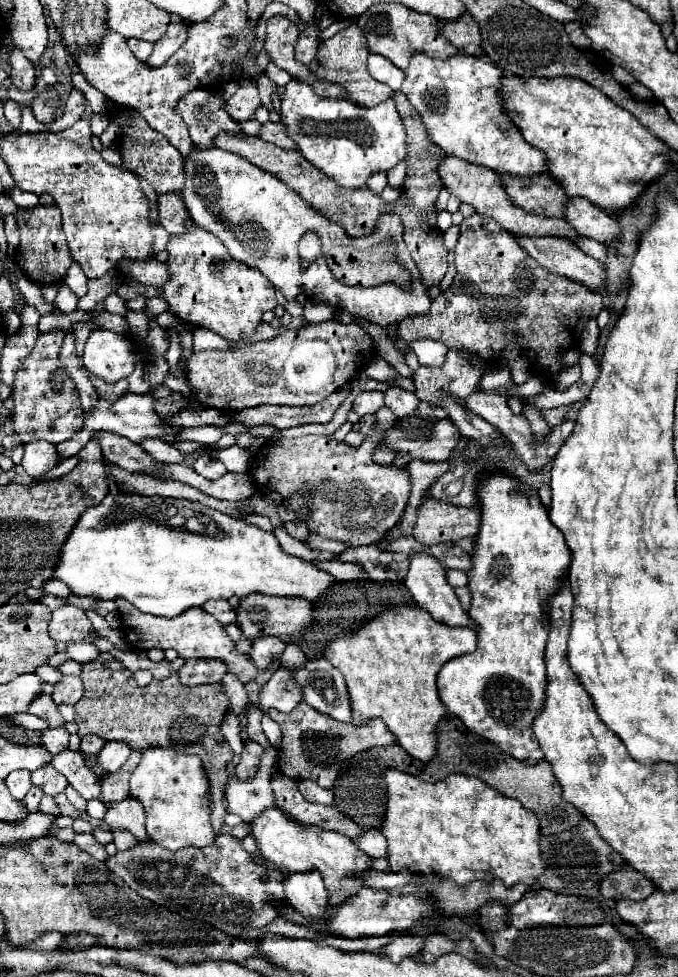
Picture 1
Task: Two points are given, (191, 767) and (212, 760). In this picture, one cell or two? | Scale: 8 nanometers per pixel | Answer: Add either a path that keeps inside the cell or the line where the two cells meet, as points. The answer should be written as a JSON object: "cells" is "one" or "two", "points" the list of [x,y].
{"cells":"two","points":[[140,751],[150,747],[169,747],[175,750],[175,752],[198,756],[202,762],[203,770],[208,776],[210,819]]}

